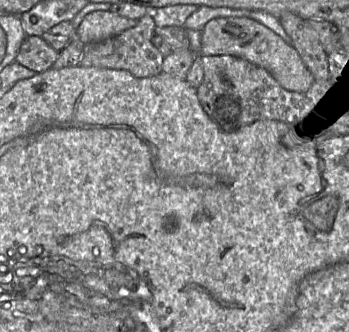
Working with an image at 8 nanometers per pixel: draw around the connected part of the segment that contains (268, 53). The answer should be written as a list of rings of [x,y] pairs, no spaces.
[[[246,17],[216,18],[206,23],[201,31],[202,56],[230,55],[244,59],[266,69],[285,89],[295,92],[307,92],[314,76],[306,67],[294,48],[260,22]]]

